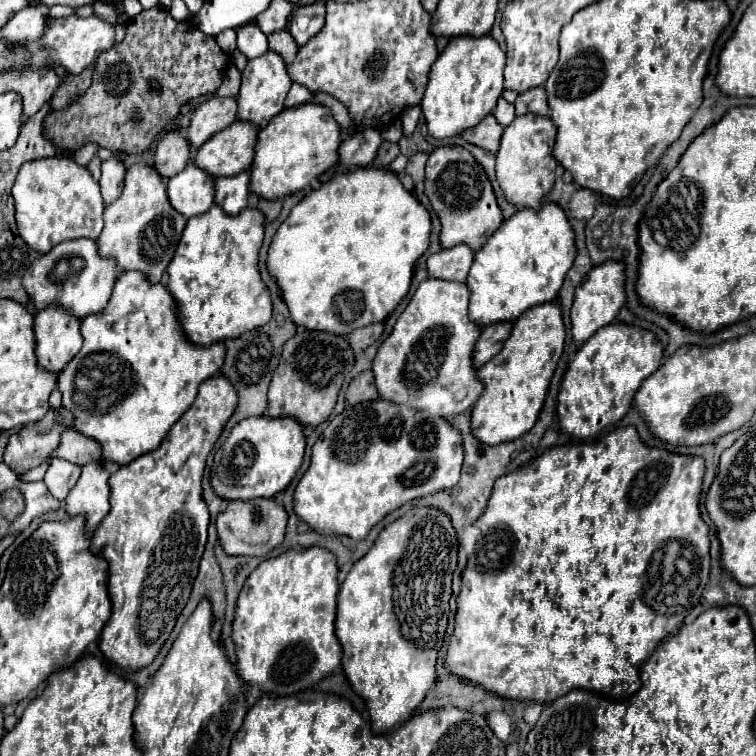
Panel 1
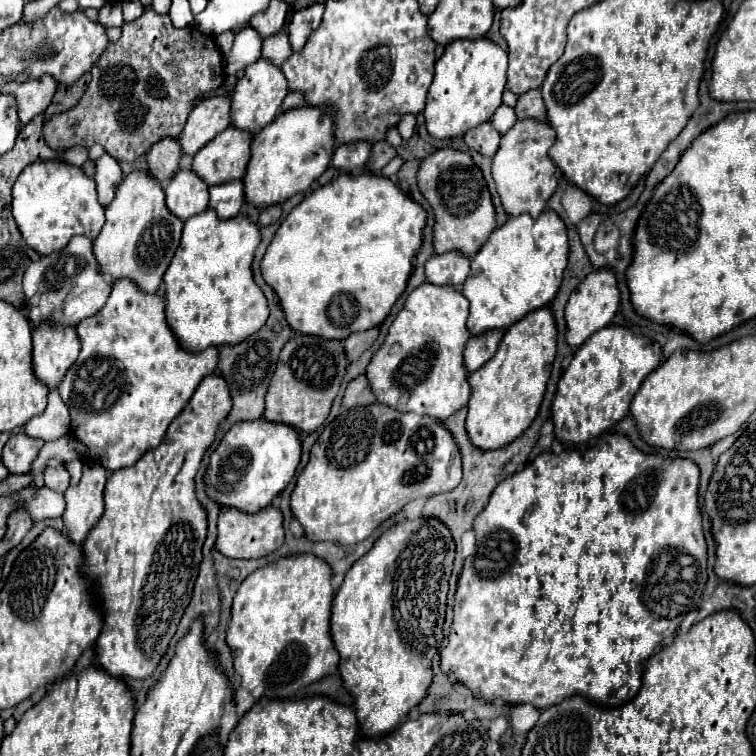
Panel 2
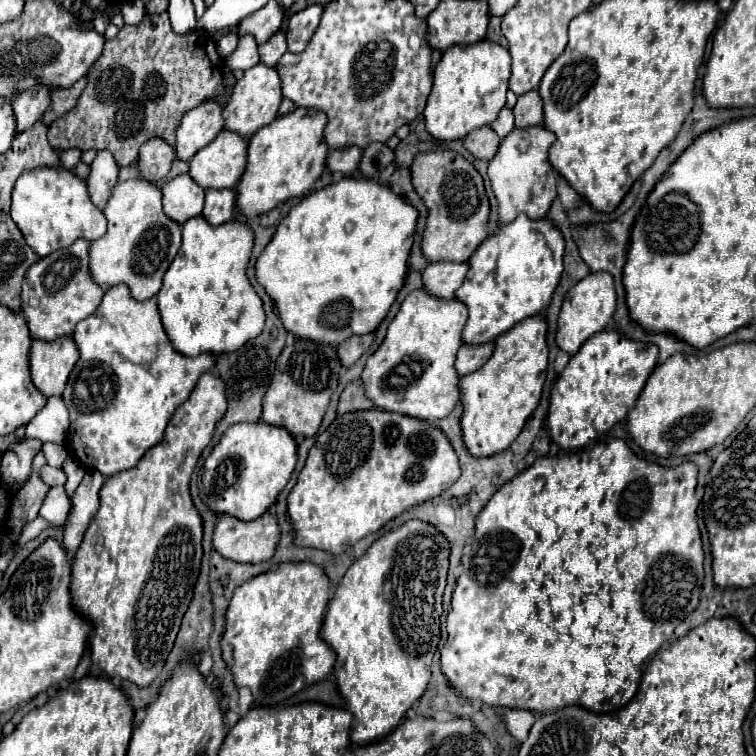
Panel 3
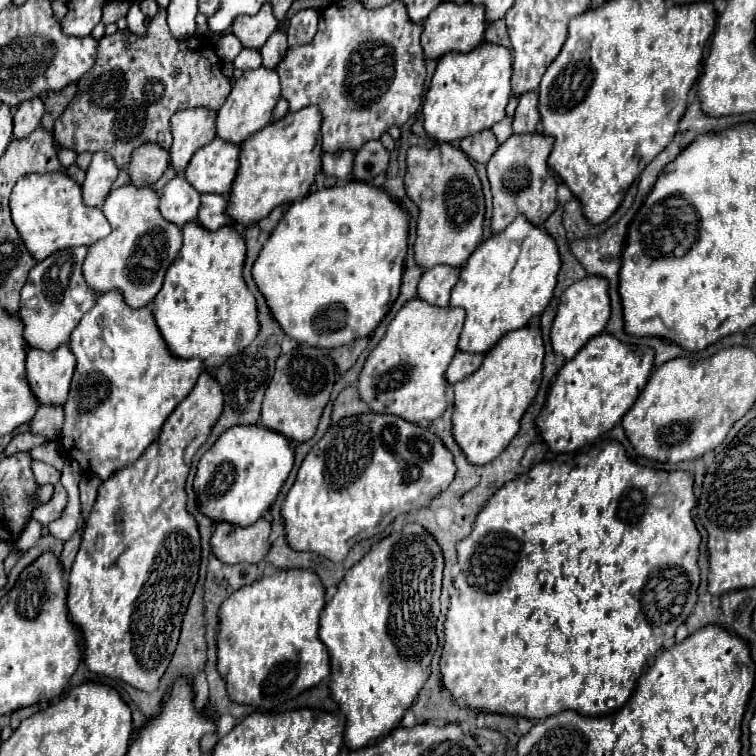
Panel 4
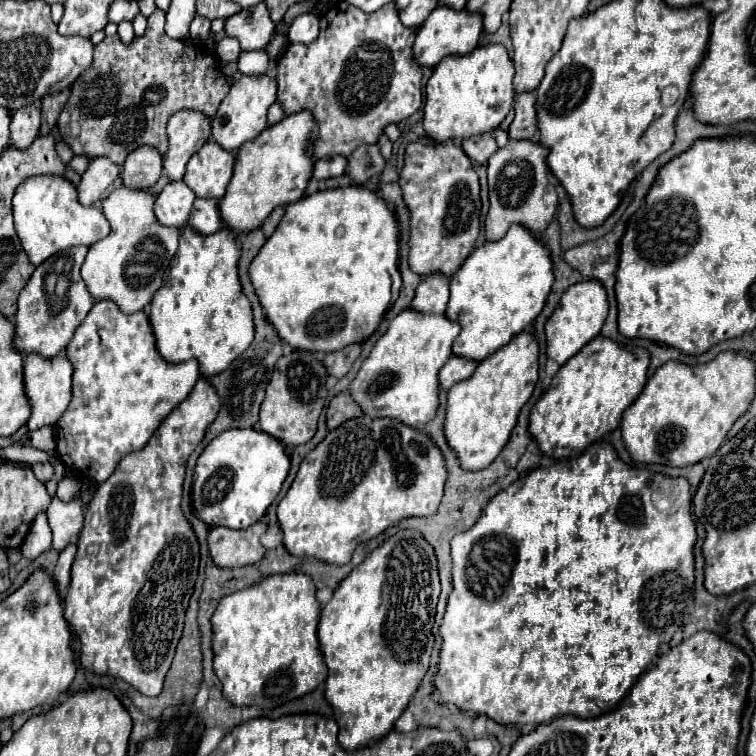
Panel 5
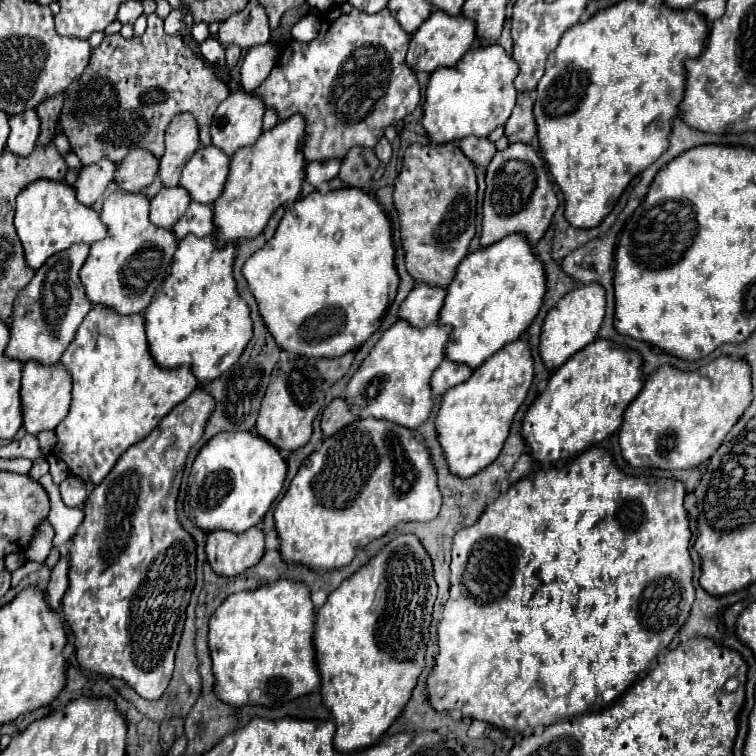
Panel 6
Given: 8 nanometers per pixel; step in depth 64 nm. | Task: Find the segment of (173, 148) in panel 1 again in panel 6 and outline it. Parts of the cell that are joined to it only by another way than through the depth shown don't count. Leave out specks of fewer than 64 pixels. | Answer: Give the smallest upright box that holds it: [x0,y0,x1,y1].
[114,148,160,192]

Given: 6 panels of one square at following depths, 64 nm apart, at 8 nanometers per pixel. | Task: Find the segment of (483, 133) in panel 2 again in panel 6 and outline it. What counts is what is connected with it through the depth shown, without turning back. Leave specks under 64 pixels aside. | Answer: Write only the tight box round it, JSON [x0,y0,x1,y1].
[458,136,496,168]

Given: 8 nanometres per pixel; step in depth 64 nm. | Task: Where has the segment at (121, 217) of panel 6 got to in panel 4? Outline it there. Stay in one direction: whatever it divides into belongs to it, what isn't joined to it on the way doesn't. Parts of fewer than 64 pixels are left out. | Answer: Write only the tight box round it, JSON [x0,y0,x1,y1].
[84,184,182,308]

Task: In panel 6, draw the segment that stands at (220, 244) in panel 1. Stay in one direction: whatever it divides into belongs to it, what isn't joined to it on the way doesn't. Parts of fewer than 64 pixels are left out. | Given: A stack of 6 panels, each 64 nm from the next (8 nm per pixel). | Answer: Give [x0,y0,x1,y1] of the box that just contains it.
[144,236,252,382]

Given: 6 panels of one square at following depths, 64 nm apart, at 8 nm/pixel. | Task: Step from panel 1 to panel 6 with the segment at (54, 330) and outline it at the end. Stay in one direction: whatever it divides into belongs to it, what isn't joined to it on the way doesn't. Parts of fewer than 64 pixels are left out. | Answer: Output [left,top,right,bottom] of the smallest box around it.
[22,362,72,434]

